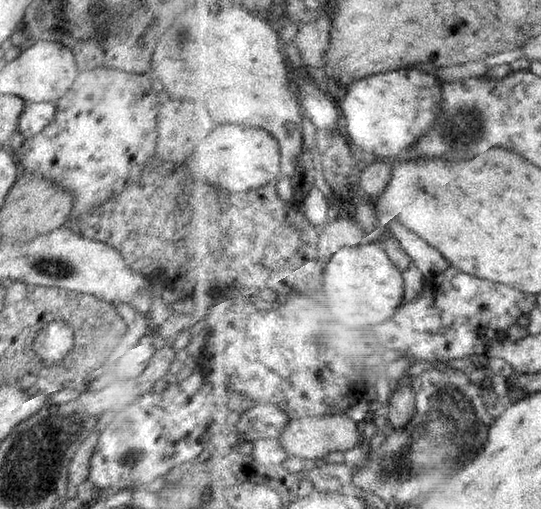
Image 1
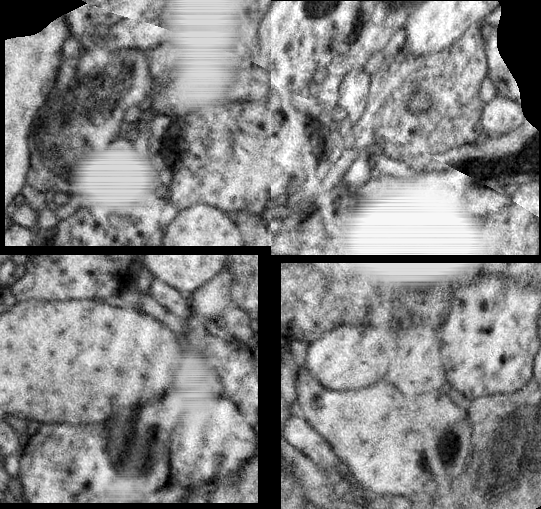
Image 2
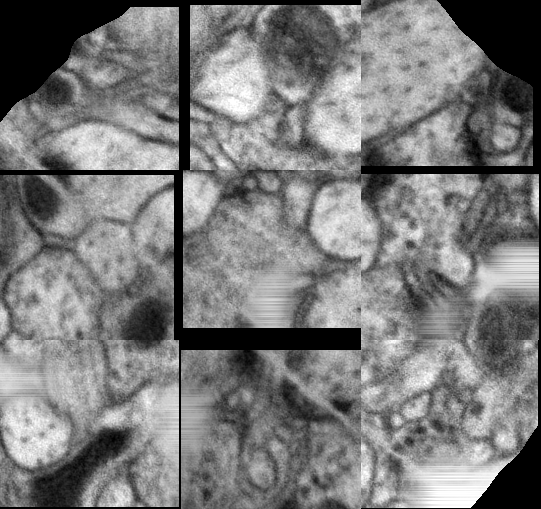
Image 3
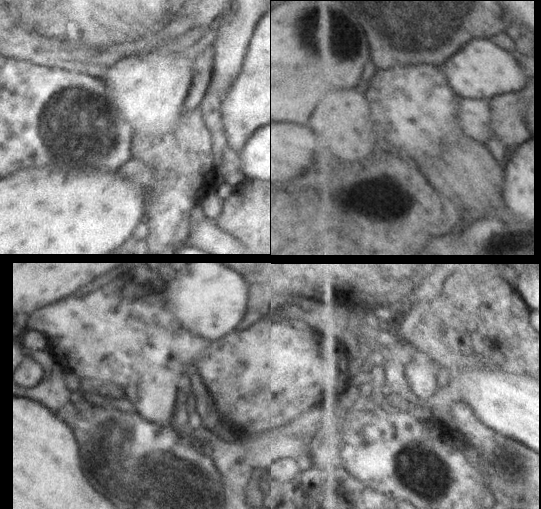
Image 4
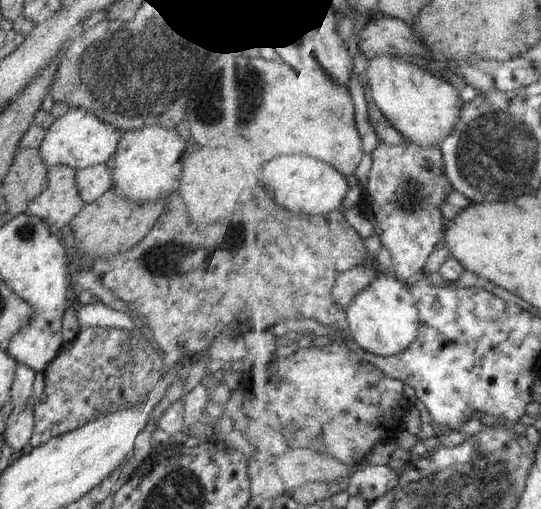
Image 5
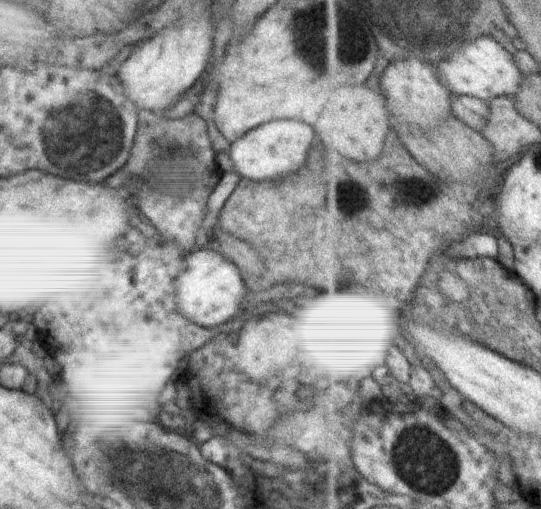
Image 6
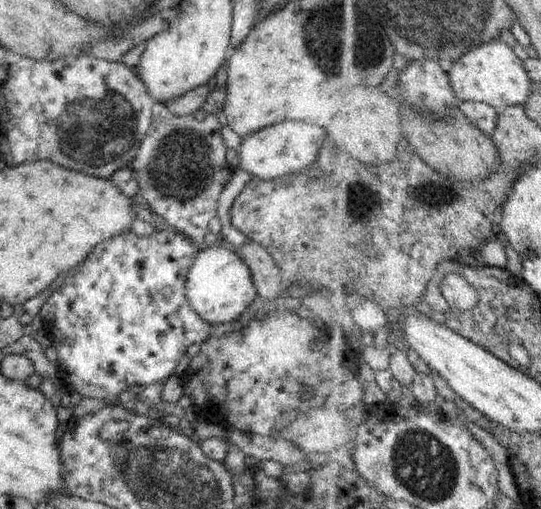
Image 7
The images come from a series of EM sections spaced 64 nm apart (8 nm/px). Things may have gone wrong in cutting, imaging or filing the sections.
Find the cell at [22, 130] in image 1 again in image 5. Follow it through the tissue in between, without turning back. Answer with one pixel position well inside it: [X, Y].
[92, 184]

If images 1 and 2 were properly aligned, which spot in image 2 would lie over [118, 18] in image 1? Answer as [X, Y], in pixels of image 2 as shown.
[515, 443]

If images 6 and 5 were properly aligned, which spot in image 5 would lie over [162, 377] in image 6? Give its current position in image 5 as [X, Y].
[431, 404]

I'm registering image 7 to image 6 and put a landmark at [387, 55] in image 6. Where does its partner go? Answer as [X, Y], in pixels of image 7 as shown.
[402, 59]

